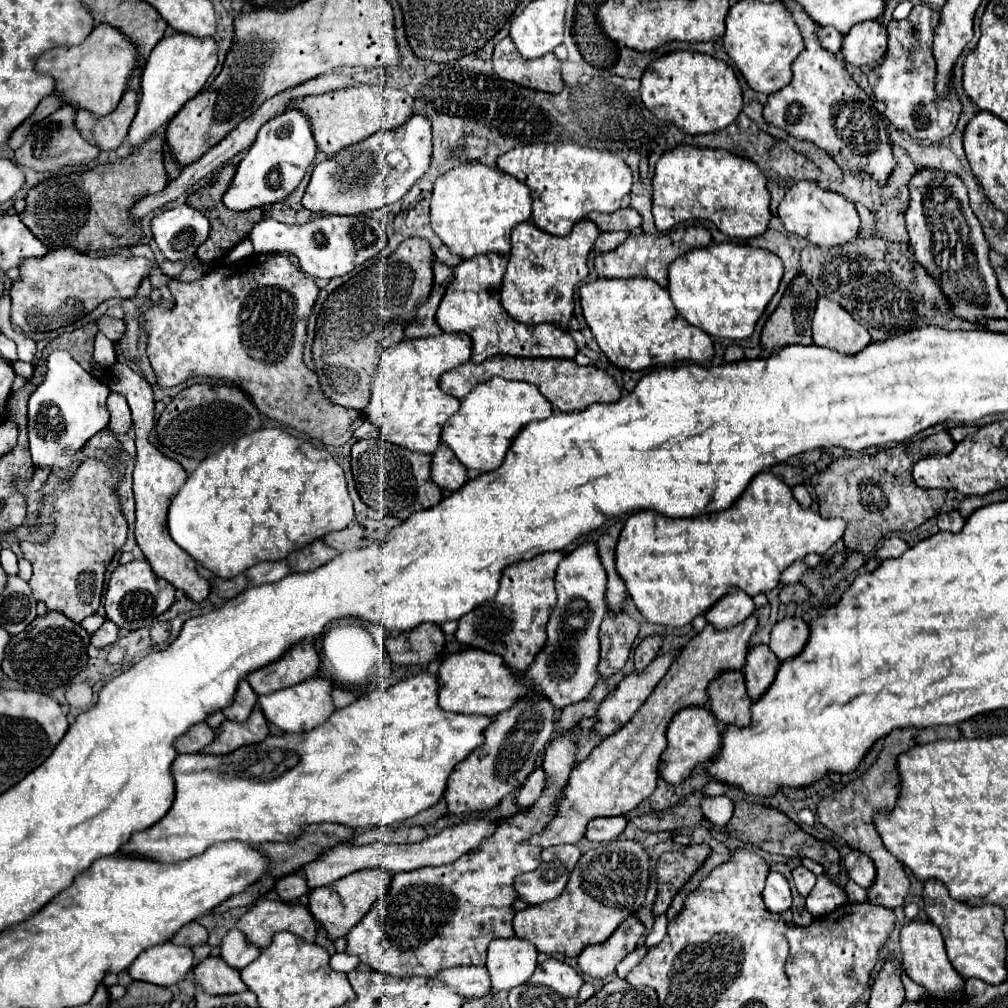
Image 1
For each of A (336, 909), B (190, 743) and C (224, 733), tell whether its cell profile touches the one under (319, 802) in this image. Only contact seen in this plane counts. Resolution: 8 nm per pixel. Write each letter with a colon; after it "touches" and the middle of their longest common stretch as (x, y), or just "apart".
A: apart
B: touches (190, 753)
C: touches (235, 750)

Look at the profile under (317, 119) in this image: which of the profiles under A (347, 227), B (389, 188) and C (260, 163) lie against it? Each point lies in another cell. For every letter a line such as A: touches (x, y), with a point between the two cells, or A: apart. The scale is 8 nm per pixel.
A: apart
B: touches (371, 135)
C: touches (310, 124)

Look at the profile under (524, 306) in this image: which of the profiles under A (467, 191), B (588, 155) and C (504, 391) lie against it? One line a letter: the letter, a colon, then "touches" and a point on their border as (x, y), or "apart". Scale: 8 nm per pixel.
A: touches (511, 233)
B: touches (555, 235)
C: apart

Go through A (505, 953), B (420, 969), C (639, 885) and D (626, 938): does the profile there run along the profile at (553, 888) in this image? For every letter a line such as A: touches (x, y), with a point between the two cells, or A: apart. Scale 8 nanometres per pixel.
A: apart
B: touches (526, 872)
C: touches (564, 886)
D: apart

